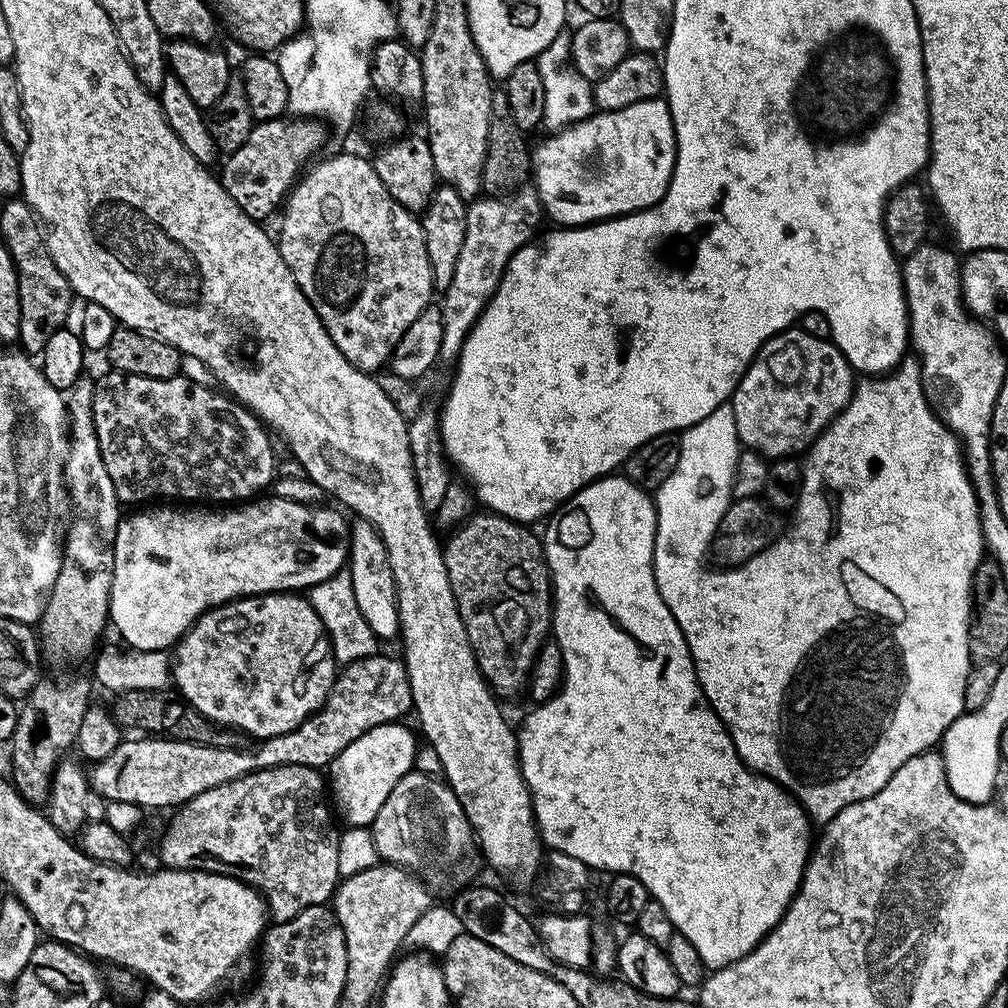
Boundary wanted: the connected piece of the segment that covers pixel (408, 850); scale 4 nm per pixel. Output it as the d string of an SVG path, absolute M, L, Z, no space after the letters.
M415 770L407 772L398 786L390 790L390 798L378 810L370 831L381 861L407 868L424 878L433 876L444 884L464 886L471 881L468 879L476 856L478 860L474 833L458 798L443 779Z

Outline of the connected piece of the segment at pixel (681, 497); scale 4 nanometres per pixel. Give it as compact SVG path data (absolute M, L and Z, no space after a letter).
M905 358L889 374L861 380L864 381L861 384L859 381L853 387L847 406L812 441L803 457L800 497L791 517L792 529L773 539L763 552L750 558L745 564L732 566L727 570L716 570L720 572L711 572L704 565L704 559L709 559L712 542L716 538L716 528L734 499L732 479L742 445L736 436L731 403L718 406L718 410L702 418L702 422L683 429L678 440L678 466L674 466L674 474L670 474L670 478L666 478L666 482L662 482L662 486L654 492L654 578L658 594L662 594L662 602L666 602L670 614L674 614L686 638L700 688L732 735L732 745L740 759L753 772L769 776L785 788L803 806L808 819L820 826L830 823L846 805L862 798L870 798L870 794L878 794L878 790L882 790L882 786L890 782L894 770L898 770L902 762L935 749L943 741L944 731L964 715L964 690L970 667L967 632L972 612L972 580L986 552L980 525L980 507L976 501L976 491L968 479L968 469L964 467L960 442L928 404L920 377L919 360Z

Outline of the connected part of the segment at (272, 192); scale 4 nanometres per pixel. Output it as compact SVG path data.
M281 118L253 123L250 138L246 138L246 142L238 146L238 150L227 153L223 157L224 165L223 160L219 165L219 182L226 194L230 194L234 202L238 202L238 210L257 222L264 222L275 208L277 211L301 175L302 169L319 150L320 143L324 140L324 128L326 129L325 121L320 118Z

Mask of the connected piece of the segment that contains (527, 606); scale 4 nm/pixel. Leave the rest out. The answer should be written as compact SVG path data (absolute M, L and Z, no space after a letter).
M484 510L469 516L459 525L442 548L450 590L454 590L458 614L462 614L476 665L488 681L489 688L501 697L512 696L527 685L532 663L549 639L552 627L552 578L548 574L541 537L532 531L531 527Z

